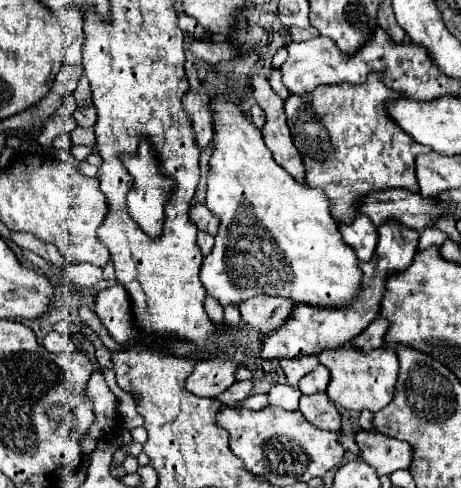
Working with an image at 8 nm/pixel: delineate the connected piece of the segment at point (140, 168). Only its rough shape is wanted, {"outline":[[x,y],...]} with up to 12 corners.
{"outline":[[146,138],[120,160],[134,178],[128,214],[150,238],[162,234],[176,190]]}

